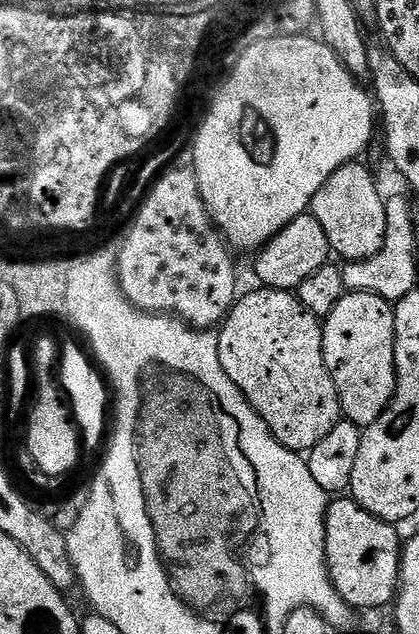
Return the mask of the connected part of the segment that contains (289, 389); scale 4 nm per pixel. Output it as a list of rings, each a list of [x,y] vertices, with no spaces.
[[[258,289],[242,295],[221,323],[221,368],[285,449],[309,452],[341,420],[337,388],[323,355],[323,328],[292,291]]]

